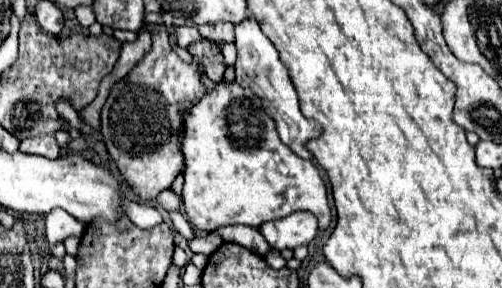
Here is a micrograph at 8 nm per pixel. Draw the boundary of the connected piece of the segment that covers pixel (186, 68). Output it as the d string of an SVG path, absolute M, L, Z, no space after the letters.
M155 24L153 34L153 48L145 58L123 78L119 80L113 88L111 94L101 108L101 134L103 142L107 146L107 152L111 160L117 162L119 172L123 178L135 188L135 192L145 198L153 200L161 190L171 188L175 176L183 170L183 154L179 150L179 110L189 110L189 106L205 92L205 86L199 82L199 72L193 64L185 64L169 46L167 38L167 28Z

